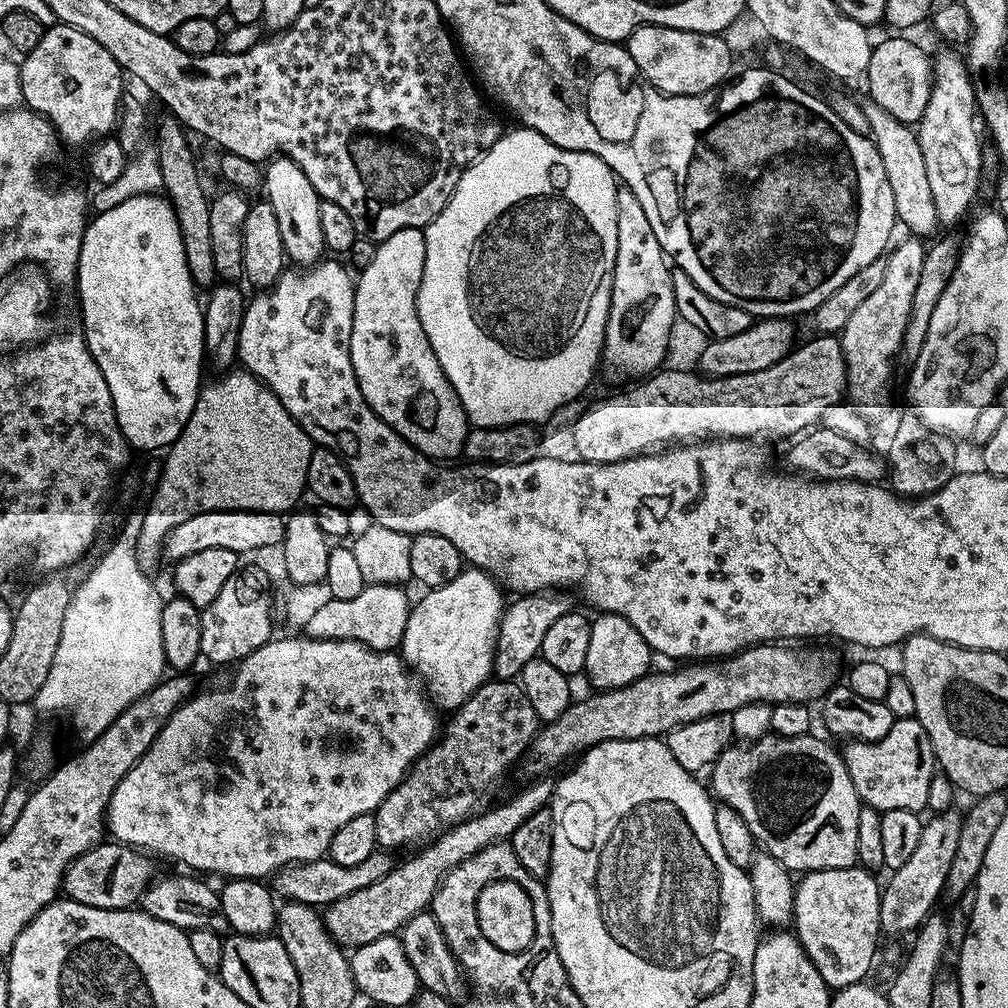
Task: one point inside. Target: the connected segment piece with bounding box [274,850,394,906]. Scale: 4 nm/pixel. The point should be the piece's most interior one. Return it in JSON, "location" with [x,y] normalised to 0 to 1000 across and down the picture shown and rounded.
{"location":[318,875]}

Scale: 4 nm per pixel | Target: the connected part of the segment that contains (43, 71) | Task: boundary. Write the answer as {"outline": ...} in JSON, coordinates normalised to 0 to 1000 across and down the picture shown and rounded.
{"outline":[[[59,22],[45,31],[42,42],[26,53],[20,63],[23,102],[46,116],[64,144],[87,145],[114,128],[119,97],[125,90],[123,79],[117,62],[89,34]]]}

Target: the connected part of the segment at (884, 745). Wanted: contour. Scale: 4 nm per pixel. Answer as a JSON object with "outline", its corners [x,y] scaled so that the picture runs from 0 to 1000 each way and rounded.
{"outline":[[[908,712],[889,714],[879,732],[847,734],[838,737],[836,741],[839,764],[843,764],[849,786],[860,801],[874,808],[883,804],[916,807],[920,803],[919,788],[923,788],[923,772],[930,765],[931,759],[923,732]]]}

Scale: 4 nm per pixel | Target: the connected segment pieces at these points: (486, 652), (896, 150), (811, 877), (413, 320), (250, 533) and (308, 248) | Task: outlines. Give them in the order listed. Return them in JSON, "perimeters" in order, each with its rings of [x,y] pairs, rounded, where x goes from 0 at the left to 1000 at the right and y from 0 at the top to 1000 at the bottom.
{"perimeters":[[[[465,563],[448,576],[426,583],[420,589],[414,599],[412,596],[408,600],[395,647],[419,676],[428,697],[437,704],[451,704],[489,670],[496,612],[502,602],[501,588],[484,568]]],[[[861,101],[857,103],[859,118],[863,121],[863,136],[875,157],[875,166],[879,169],[879,181],[883,181],[883,189],[887,192],[889,217],[902,226],[909,236],[921,236],[929,226],[934,211],[927,204],[927,192],[923,188],[923,180],[919,174],[919,157],[915,157],[915,145],[912,134],[902,124],[891,121],[875,105]]],[[[856,859],[828,861],[799,865],[789,878],[790,890],[786,907],[788,927],[800,942],[804,954],[812,958],[812,966],[821,975],[822,981],[832,982],[844,976],[854,975],[865,960],[865,951],[869,948],[869,932],[874,932],[873,924],[873,887],[874,874],[869,874],[864,864]]],[[[419,226],[395,228],[395,232],[387,232],[387,236],[374,241],[367,264],[357,268],[351,278],[353,291],[351,323],[347,327],[347,359],[351,363],[359,395],[363,395],[371,411],[375,411],[375,415],[383,418],[398,435],[405,438],[408,444],[415,445],[430,457],[444,458],[447,452],[455,453],[459,449],[466,422],[458,399],[450,383],[446,383],[435,359],[435,351],[431,351],[427,335],[423,335],[423,327],[419,327],[419,319],[413,311],[422,260],[423,236]]],[[[208,506],[197,508],[185,518],[177,518],[173,526],[163,533],[161,548],[171,558],[188,554],[196,546],[228,546],[235,550],[254,548],[257,544],[270,544],[281,541],[283,513],[276,508],[245,508],[244,506]]],[[[275,154],[265,160],[260,171],[260,183],[266,186],[264,200],[272,204],[272,212],[276,215],[276,229],[280,231],[282,253],[291,263],[309,264],[322,253],[319,224],[315,216],[317,194],[308,185],[308,177],[300,173],[300,169],[286,155]]]]}

